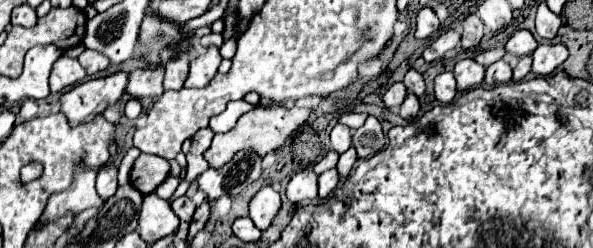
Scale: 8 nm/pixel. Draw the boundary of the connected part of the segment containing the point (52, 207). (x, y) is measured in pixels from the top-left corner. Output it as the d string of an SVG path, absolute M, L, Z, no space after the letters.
M80 164L80 168L76 168L76 176L70 188L66 188L64 192L56 192L48 198L46 212L42 214L42 218L56 220L64 216L64 212L78 214L90 206L100 206L100 196L94 188L98 172L100 168L84 168L84 164Z

